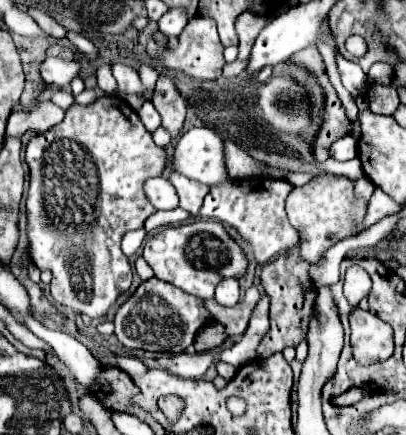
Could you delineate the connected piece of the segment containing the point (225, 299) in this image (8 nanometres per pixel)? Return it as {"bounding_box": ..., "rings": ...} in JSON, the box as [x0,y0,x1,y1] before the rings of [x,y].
{"bounding_box":[216,278,240,306],"rings":[[[226,278],[218,284],[216,288],[216,302],[222,306],[234,306],[240,300],[240,292],[238,292],[238,280],[236,278]]]}

